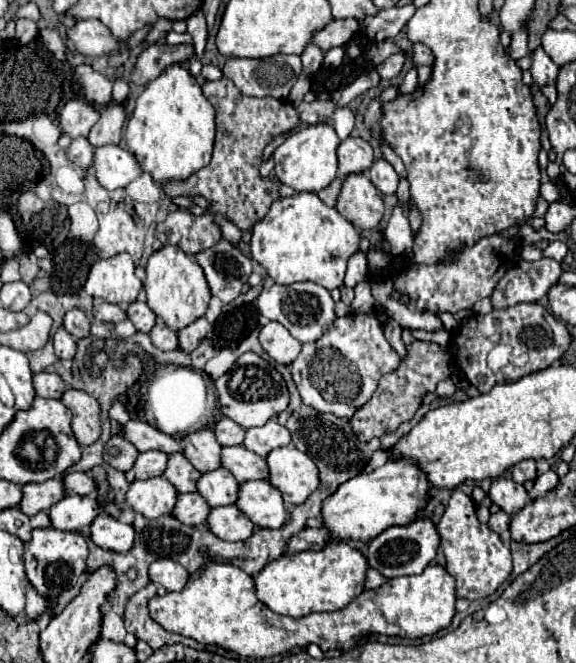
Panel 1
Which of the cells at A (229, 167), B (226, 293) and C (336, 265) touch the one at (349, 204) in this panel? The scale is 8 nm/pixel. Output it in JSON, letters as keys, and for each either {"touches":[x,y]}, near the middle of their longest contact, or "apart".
{"A":"apart","B":"apart","C":{"touches":[347,220]}}

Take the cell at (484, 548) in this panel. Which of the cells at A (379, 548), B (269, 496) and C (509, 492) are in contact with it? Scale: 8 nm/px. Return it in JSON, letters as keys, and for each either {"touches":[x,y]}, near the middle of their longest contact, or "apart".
{"A":{"touches":[439,538]},"B":"apart","C":"apart"}

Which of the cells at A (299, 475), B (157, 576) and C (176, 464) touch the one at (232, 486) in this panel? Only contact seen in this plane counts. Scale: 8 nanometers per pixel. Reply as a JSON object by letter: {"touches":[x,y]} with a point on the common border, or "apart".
{"A":"apart","B":"apart","C":{"touches":[197,482]}}

